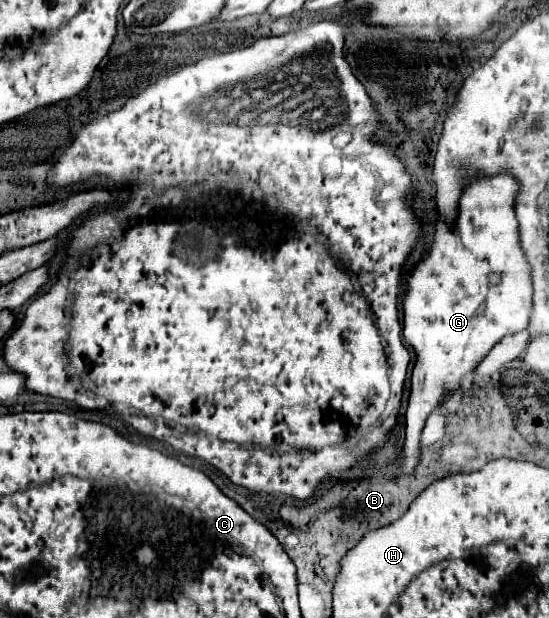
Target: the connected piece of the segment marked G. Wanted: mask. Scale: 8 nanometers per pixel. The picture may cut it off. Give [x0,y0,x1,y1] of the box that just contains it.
[398,173,532,475]

